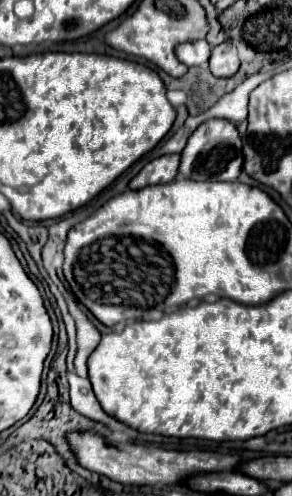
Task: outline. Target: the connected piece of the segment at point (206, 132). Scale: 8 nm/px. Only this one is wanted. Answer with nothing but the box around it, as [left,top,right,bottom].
[180,118,242,182]

